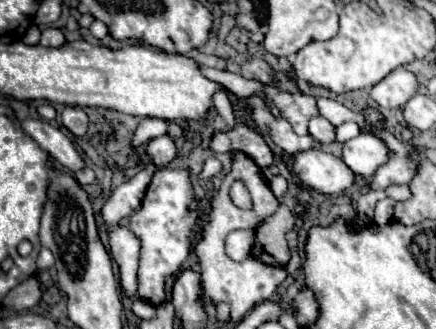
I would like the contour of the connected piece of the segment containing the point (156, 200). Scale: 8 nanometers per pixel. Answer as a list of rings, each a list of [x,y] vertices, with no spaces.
[[[158,168],[152,176],[152,182],[148,184],[146,196],[142,200],[142,208],[130,216],[130,228],[136,232],[136,236],[142,240],[142,264],[138,270],[138,296],[140,300],[158,306],[166,300],[166,280],[180,274],[182,264],[188,260],[192,250],[192,230],[198,224],[200,210],[192,210],[190,204],[194,202],[194,190],[192,190],[192,174],[186,168]]]

